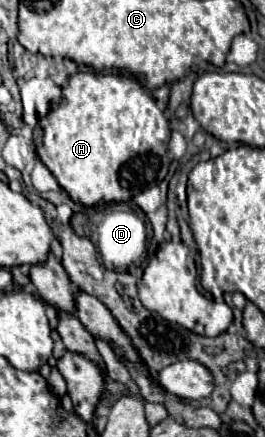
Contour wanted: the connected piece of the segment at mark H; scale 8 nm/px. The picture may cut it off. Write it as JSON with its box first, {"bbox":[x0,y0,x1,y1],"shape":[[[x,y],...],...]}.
{"bbox":[37,71,171,205],"shape":[[[93,71],[71,75],[63,87],[59,107],[41,119],[41,127],[42,147],[37,149],[37,155],[48,169],[51,169],[48,164],[52,164],[51,173],[75,203],[95,205],[99,201],[129,201],[143,189],[163,181],[167,175],[167,145],[171,129],[165,115],[155,105],[155,99],[135,78]]]}

